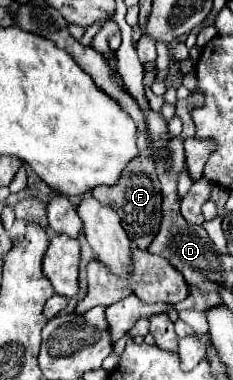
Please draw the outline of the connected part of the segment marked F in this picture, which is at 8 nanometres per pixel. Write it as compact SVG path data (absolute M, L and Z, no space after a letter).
M145 156L133 158L127 164L125 172L121 174L119 184L115 184L111 188L99 186L99 188L93 190L93 196L103 206L115 208L115 212L121 218L121 224L123 224L127 236L133 242L133 246L139 248L139 250L147 250L147 246L151 244L151 240L159 232L159 222L161 222L161 186L159 186L155 162L151 158L145 158Z

